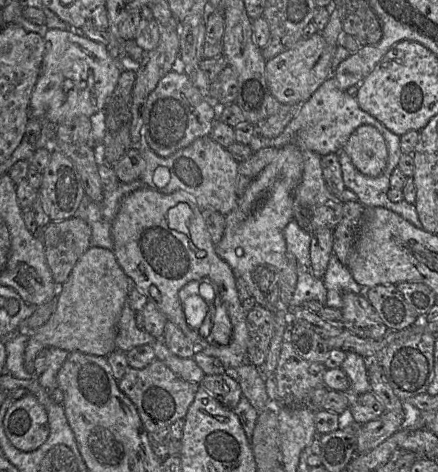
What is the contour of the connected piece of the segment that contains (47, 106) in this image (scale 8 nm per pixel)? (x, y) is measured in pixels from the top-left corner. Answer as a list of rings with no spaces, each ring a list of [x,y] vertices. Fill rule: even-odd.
[[[45,29],[42,36],[45,50],[29,101],[29,117],[60,125],[75,116],[91,117],[103,110],[123,70],[110,56],[107,46],[60,29]]]

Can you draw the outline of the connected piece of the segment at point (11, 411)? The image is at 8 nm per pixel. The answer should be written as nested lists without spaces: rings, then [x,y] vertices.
[[[27,392],[7,409],[3,428],[15,448],[31,452],[39,448],[49,436],[48,415],[37,397]]]

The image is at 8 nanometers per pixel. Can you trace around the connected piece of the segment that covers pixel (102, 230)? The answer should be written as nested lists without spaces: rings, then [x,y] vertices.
[[[140,179],[120,182],[116,189],[104,192],[101,202],[94,202],[84,195],[74,216],[83,219],[91,228],[91,246],[113,250],[111,227],[122,200],[129,193],[146,187]]]

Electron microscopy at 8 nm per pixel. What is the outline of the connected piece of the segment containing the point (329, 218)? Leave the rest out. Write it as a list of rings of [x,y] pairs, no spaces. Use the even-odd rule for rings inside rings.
[[[303,150],[303,174],[294,193],[293,219],[299,226],[309,233],[317,229],[328,228],[333,230],[343,215],[343,201],[333,195],[323,178],[321,155],[311,150]]]

